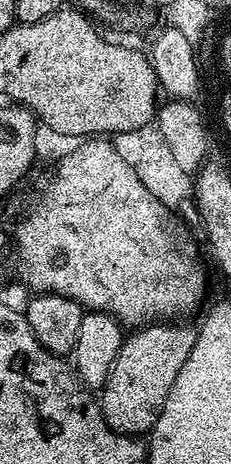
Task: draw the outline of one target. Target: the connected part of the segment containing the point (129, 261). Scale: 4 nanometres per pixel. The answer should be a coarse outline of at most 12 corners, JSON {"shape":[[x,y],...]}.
{"shape":[[108,138],[16,224],[16,272],[121,325],[180,322],[196,244]]}

